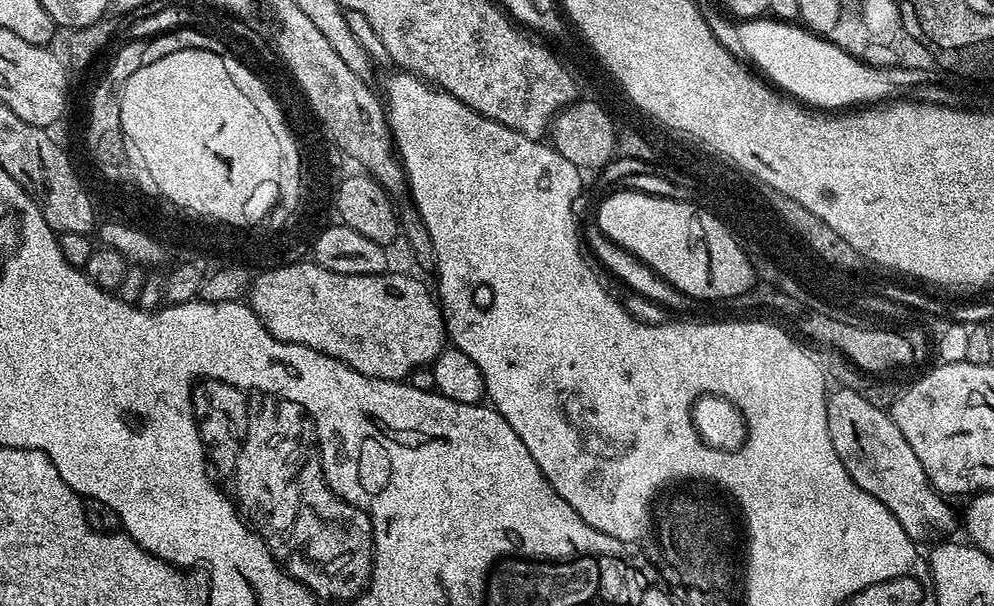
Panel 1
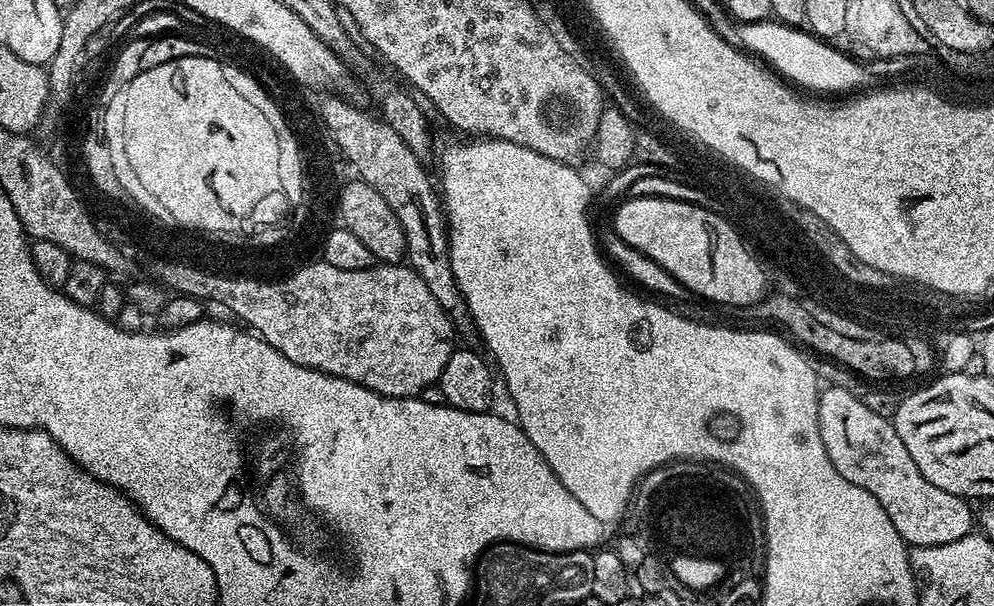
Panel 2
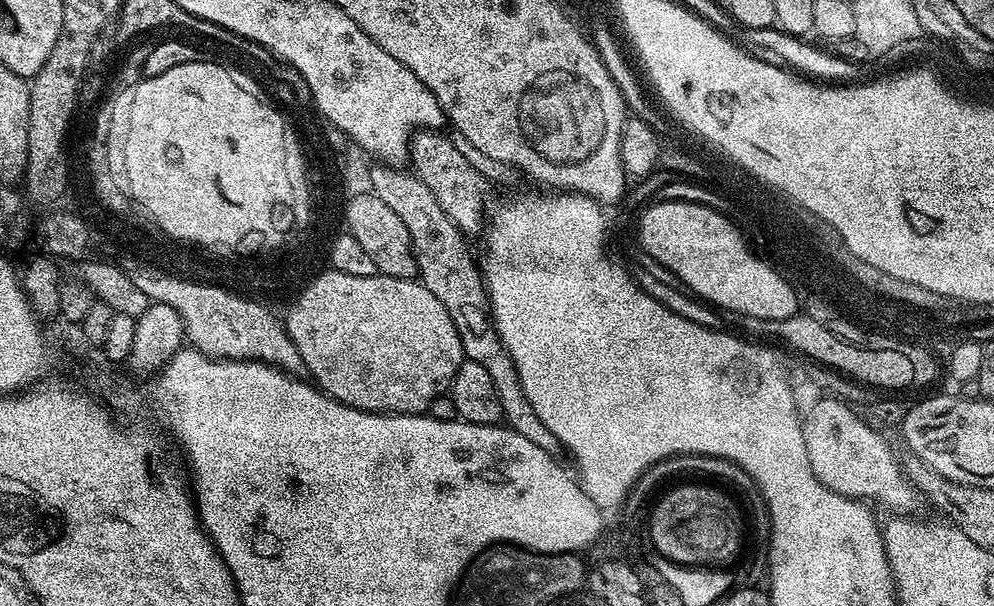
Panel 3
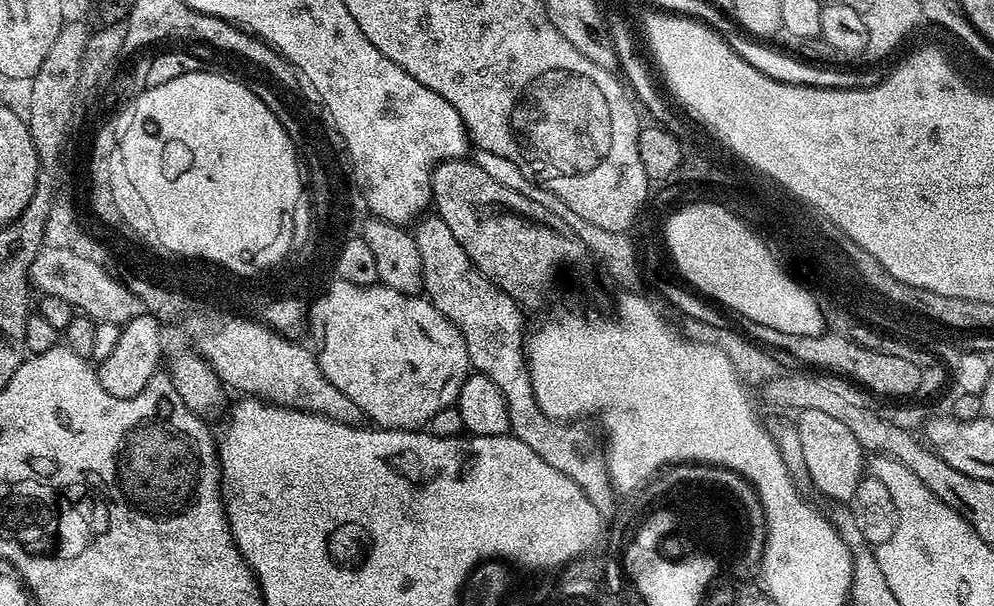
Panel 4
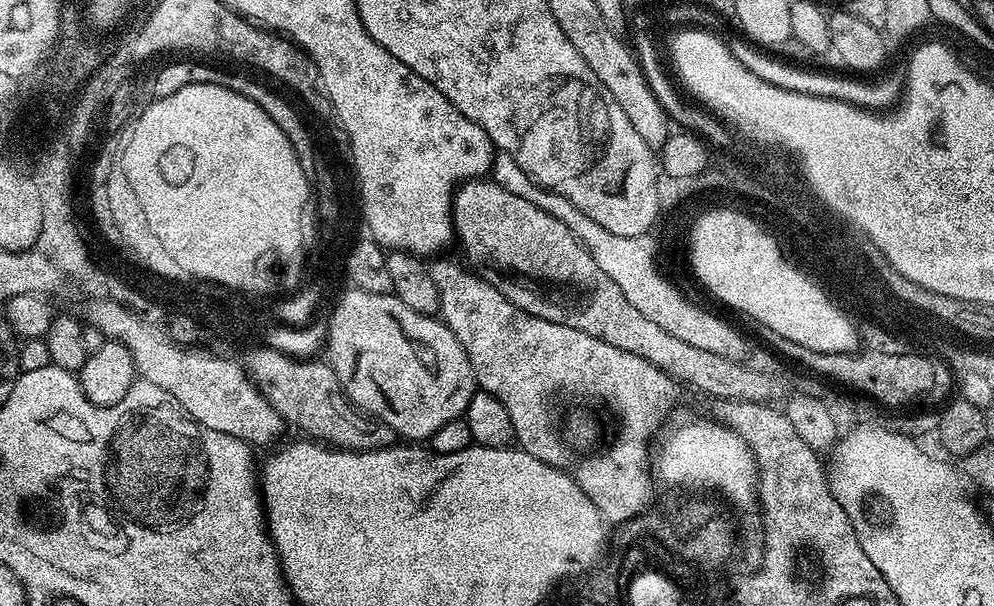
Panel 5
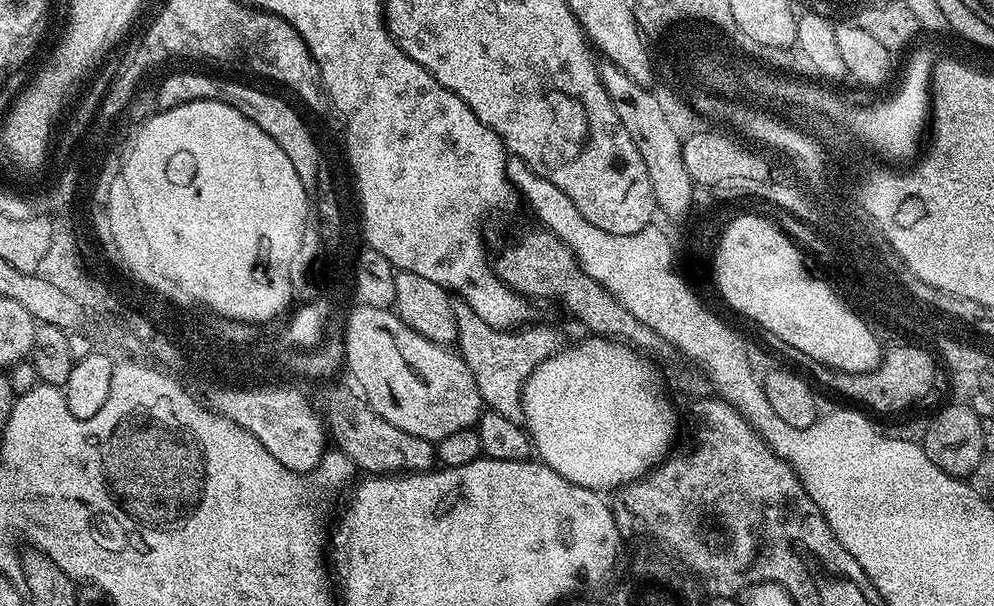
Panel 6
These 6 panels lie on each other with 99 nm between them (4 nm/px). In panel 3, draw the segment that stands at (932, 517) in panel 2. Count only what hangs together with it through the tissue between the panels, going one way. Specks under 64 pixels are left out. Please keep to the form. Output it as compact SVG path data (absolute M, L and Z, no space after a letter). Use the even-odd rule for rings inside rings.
M825 398L803 413L804 441L812 472L820 484L825 484L830 490L848 496L851 500L877 500L882 507L896 512L892 514L915 513L912 511L916 508L918 493L909 482L901 461L898 456L896 460L883 434L875 432L876 428L854 409L851 403L842 399Z

